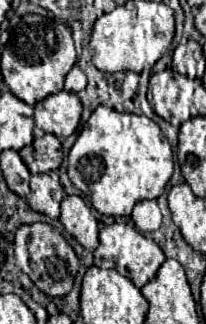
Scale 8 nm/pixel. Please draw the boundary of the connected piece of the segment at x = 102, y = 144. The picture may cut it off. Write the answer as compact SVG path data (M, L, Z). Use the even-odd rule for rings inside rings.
M97 107L83 125L69 151L69 179L91 197L91 205L113 217L129 217L133 207L145 199L157 199L173 175L171 145L159 125L145 115L119 113L111 107Z

